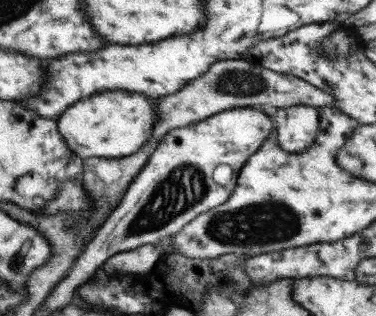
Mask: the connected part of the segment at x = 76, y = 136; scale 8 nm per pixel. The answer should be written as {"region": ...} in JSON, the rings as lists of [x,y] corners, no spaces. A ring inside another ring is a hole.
{"region":[[[102,92],[90,98],[82,98],[60,114],[56,120],[58,135],[78,158],[92,156],[119,159],[135,153],[152,136],[152,120],[156,99],[144,98],[132,92]]]}

